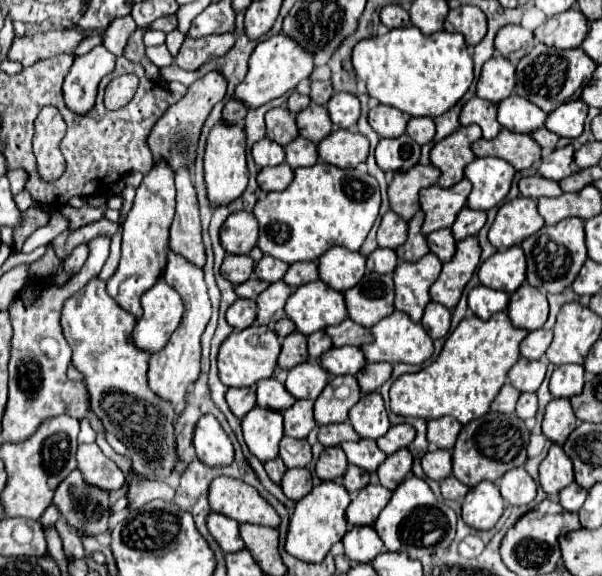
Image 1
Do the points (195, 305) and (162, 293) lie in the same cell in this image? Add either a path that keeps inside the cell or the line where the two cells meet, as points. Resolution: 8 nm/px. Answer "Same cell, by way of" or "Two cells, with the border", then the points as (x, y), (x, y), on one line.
Two cells, with the border (150, 355), (160, 353), (160, 350), (163, 350), (168, 345), (169, 339), (180, 325), (185, 310), (180, 294), (162, 277)

